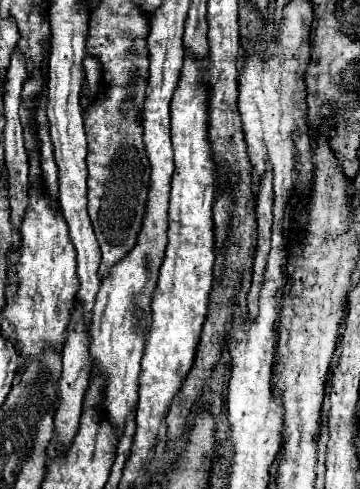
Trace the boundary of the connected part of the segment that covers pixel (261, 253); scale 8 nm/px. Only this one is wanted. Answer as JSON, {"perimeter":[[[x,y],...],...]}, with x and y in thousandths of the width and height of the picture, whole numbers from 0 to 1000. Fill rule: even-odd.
{"perimeter":[[[733,360],[717,401],[711,401],[711,446],[717,446],[717,503],[700,552],[700,589],[689,597],[689,646],[706,650],[717,642],[717,597],[733,569],[733,544],[750,515],[750,462],[756,462],[756,364]]]}

